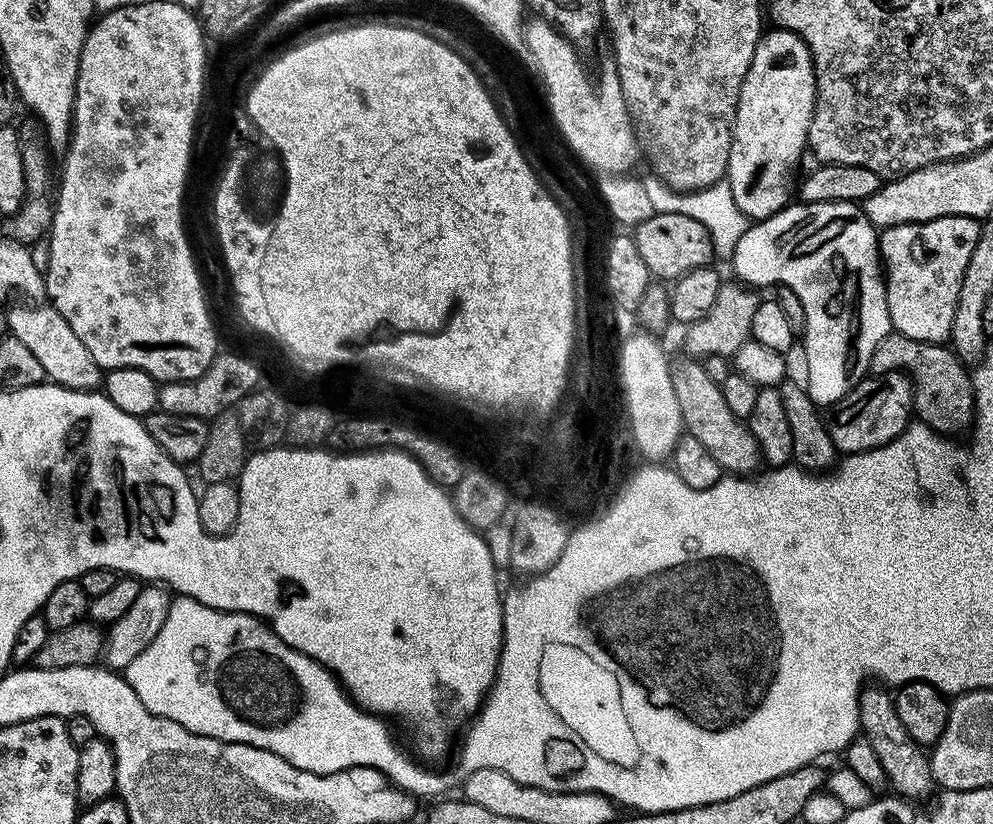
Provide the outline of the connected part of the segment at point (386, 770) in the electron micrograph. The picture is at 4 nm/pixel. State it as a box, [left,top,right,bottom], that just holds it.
[126,596,448,798]

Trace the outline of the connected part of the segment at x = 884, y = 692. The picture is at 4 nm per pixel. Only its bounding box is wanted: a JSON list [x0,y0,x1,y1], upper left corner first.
[860,686,934,802]

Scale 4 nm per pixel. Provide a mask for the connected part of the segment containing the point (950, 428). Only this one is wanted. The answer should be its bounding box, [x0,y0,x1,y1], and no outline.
[871,330,976,438]

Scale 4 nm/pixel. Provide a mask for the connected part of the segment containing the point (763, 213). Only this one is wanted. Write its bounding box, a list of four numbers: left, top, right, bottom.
[726,28,816,222]

